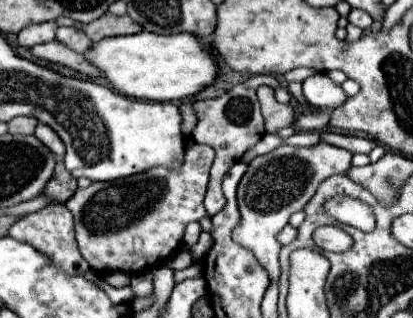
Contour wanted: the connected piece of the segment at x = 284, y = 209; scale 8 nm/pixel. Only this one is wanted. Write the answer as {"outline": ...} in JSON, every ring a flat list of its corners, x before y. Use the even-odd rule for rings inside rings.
{"outline":[[319,143,317,147,281,145,267,155,255,157,249,163,237,187,241,223,233,231,233,239,255,253,259,263,269,271,273,283,279,281,281,245,277,241,277,233,289,223,293,211,301,211,307,205,307,201,315,195,319,183,323,183,331,175,345,173,349,167,351,153,327,143]]}

